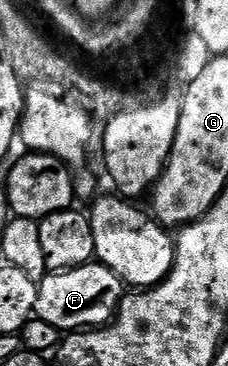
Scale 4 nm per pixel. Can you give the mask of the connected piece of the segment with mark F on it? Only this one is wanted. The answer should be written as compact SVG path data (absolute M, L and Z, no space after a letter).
M90 262L66 272L49 272L37 285L36 315L60 330L88 330L102 327L116 317L126 285L107 265Z

